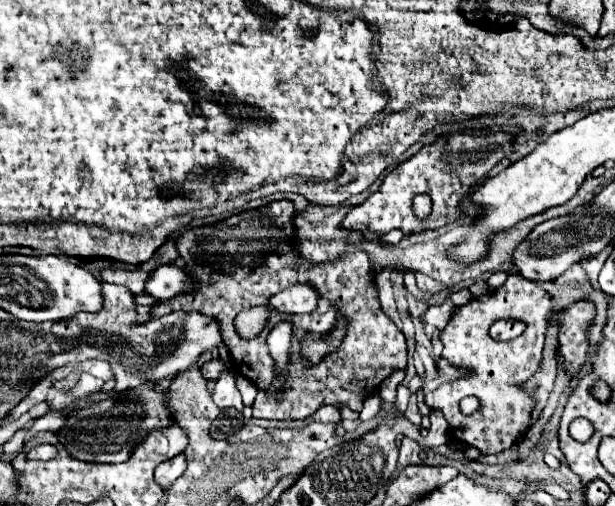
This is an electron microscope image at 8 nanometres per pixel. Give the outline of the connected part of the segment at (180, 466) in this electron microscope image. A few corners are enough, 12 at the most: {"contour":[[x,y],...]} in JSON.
{"contour":[[183,453],[155,469],[155,481],[167,489],[185,471]]}

